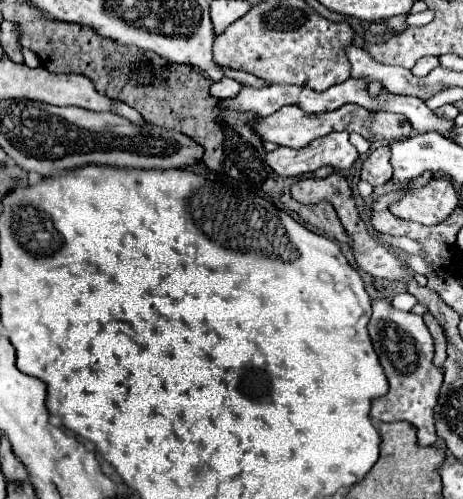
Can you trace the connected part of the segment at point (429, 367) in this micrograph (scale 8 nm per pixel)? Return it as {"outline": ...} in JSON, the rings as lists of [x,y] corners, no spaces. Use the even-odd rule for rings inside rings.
{"outline":[[[377,297],[377,299],[373,299],[373,315],[369,319],[369,337],[371,337],[373,349],[379,357],[379,363],[383,367],[385,375],[387,375],[387,381],[389,381],[389,393],[371,401],[371,413],[369,413],[371,419],[375,419],[375,421],[407,421],[407,423],[417,427],[417,445],[423,445],[423,447],[433,445],[437,441],[433,409],[437,405],[437,395],[439,395],[439,389],[441,389],[441,383],[443,383],[443,371],[433,367],[433,363],[431,363],[431,359],[433,359],[433,337],[427,329],[427,325],[413,311],[395,309],[389,299]]]}

